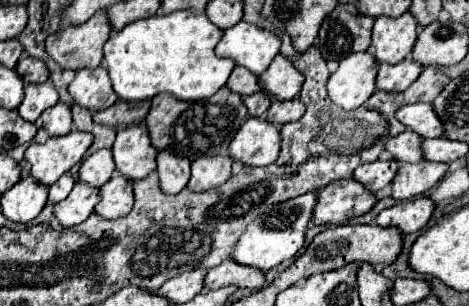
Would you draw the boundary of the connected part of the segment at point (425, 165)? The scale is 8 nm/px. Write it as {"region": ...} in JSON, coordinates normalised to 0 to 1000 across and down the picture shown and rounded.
{"region":[[[891,526],[891,533],[853,533],[849,565],[840,578],[840,650],[878,650],[887,637],[908,631],[917,611],[925,611],[947,565],[955,559],[955,533],[917,533],[917,526]]]}

